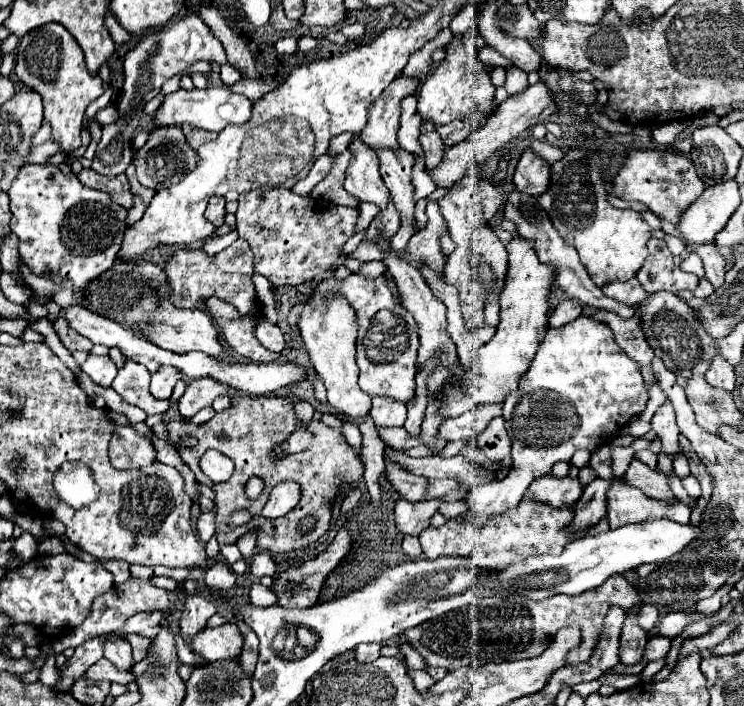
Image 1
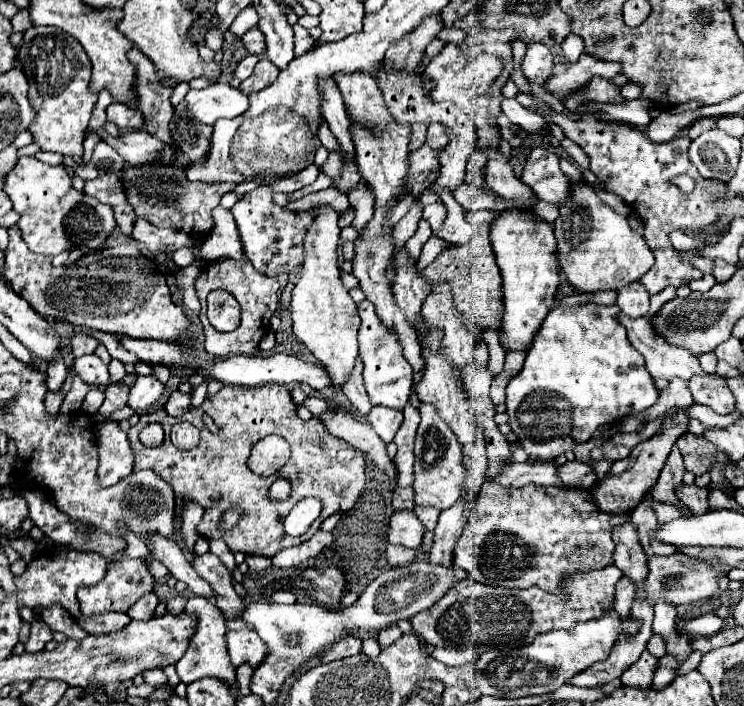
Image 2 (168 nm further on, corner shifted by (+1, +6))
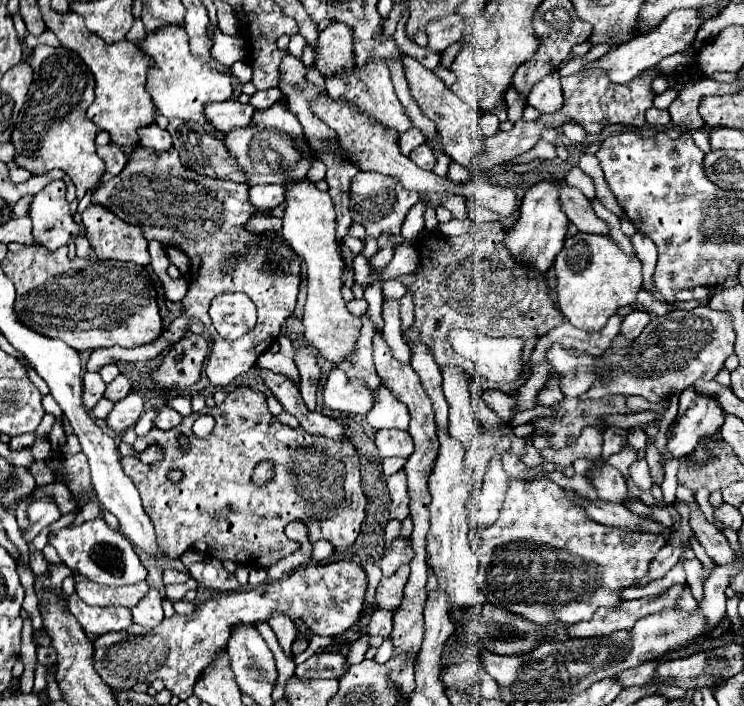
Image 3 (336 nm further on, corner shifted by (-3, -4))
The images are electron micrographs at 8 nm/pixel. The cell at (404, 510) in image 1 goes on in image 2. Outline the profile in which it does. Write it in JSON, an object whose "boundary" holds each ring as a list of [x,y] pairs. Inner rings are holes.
{"boundary":[[[410,509],[410,511],[394,513],[390,517],[390,525],[388,525],[388,533],[386,535],[388,535],[388,543],[402,545],[402,547],[418,551],[424,531],[426,531],[424,525],[416,519],[416,515]]]}

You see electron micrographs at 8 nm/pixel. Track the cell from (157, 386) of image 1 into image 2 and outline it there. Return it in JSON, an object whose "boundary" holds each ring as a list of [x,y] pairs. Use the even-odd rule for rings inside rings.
{"boundary":[[[140,375],[130,389],[128,407],[142,411],[142,409],[154,405],[158,401],[158,397],[162,395],[162,391],[164,391],[164,385],[158,379],[154,379],[152,375]]]}

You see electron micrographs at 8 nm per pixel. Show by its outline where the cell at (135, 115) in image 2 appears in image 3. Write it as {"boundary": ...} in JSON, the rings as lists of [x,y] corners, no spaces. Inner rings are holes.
{"boundary":[[[156,123],[140,127],[138,137],[140,137],[140,145],[146,145],[146,147],[156,149],[156,151],[166,151],[172,147],[170,133],[166,129],[160,129]]]}

